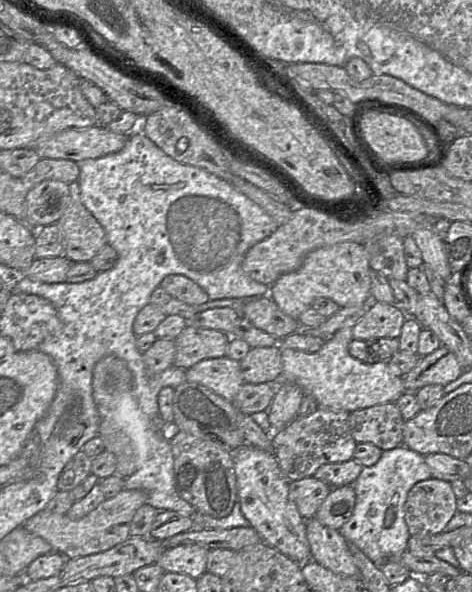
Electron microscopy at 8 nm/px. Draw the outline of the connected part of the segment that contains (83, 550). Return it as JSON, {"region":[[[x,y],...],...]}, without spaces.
{"region":[[[124,488],[79,520],[71,520],[66,514],[56,514],[44,509],[29,518],[22,527],[47,541],[54,552],[67,559],[75,559],[106,551],[129,538],[131,520],[137,509],[146,504],[146,501],[147,496],[143,491]]]}

